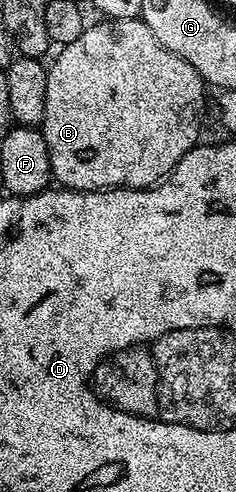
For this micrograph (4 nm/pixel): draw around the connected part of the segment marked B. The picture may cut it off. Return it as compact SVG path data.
M104 18L101 24L89 23L74 42L63 45L56 57L51 57L52 64L47 65L48 77L46 78L46 114L42 131L46 138L46 150L50 150L50 166L52 167L52 178L57 185L72 189L73 192L102 192L105 188L151 188L160 183L165 176L169 176L178 166L178 162L195 148L200 136L200 115L204 112L204 91L206 85L204 80L178 54L166 50L158 38L154 38L154 30L146 26L143 18L134 20L114 20Z

